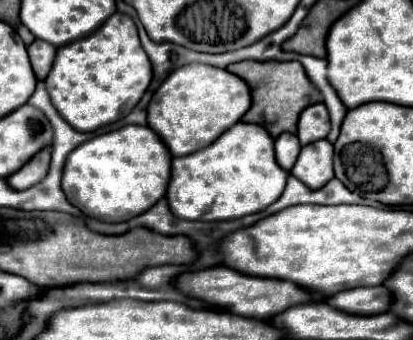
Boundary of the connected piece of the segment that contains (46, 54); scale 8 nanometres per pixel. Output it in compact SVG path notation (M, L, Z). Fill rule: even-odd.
M35 39L29 47L27 47L27 53L29 53L29 59L31 59L31 67L37 75L37 79L45 79L49 75L49 69L53 65L53 59L55 59L55 47L49 45L47 41L41 41L41 39Z

